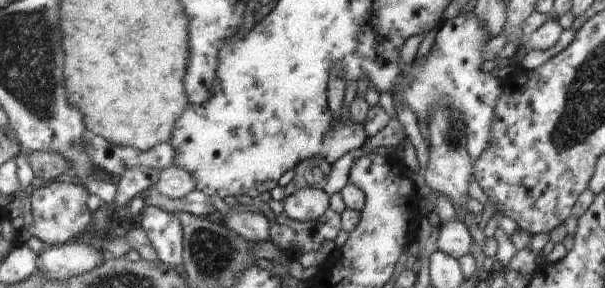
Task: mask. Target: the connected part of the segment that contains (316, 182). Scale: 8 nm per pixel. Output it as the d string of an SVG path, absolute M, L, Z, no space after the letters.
M307 158L294 169L295 176L293 176L293 180L283 188L285 198L291 196L293 191L309 188L309 186L317 190L323 190L329 179L331 164L325 162L323 158Z

